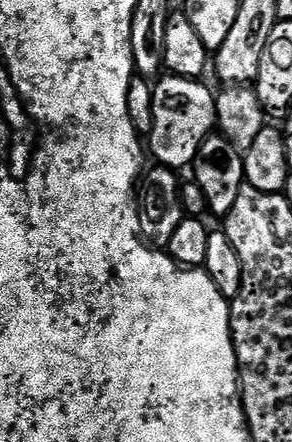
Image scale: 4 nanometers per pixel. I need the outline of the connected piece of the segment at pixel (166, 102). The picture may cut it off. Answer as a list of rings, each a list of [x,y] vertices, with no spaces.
[[[166,74],[162,76],[153,87],[152,113],[153,127],[149,136],[149,151],[156,158],[155,161],[164,167],[174,171],[181,171],[181,168],[192,166],[195,157],[200,151],[201,145],[214,132],[216,128],[216,92],[202,84],[202,80],[182,78],[179,75]]]

